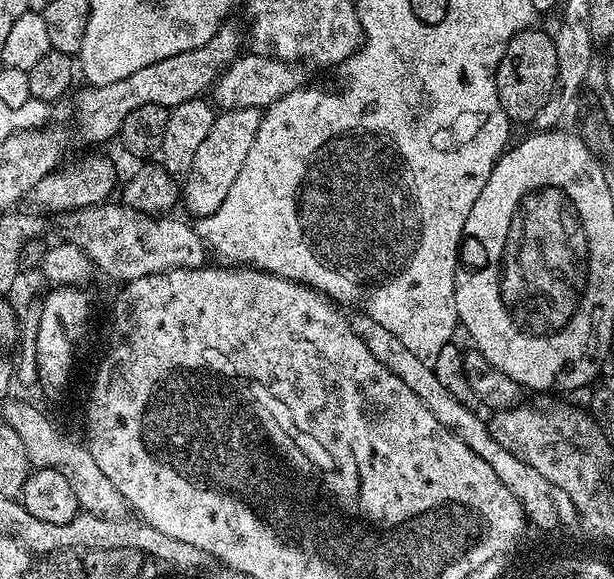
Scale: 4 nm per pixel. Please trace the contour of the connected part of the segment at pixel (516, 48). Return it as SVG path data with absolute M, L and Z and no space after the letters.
M531 27L522 29L506 45L502 62L496 71L496 91L499 92L500 103L510 117L511 122L533 122L534 116L548 103L552 95L552 87L558 78L556 71L556 43L549 32Z

